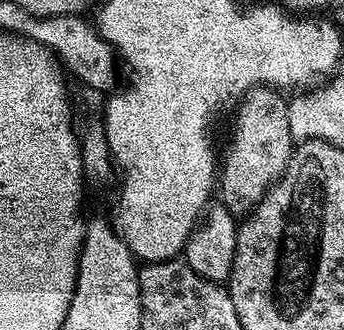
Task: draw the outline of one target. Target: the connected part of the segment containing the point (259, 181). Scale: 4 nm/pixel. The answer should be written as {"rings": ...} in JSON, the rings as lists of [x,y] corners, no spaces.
{"rings":[[[268,85],[257,86],[246,94],[238,108],[238,118],[234,121],[234,138],[231,139],[230,150],[226,153],[226,162],[223,165],[221,162],[220,165],[220,201],[230,214],[245,215],[258,204],[259,199],[285,171],[290,162],[292,138],[288,127],[288,101],[279,90]]]}

